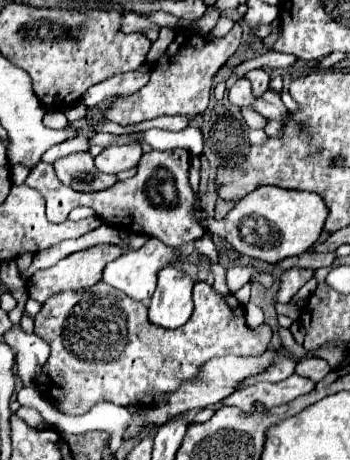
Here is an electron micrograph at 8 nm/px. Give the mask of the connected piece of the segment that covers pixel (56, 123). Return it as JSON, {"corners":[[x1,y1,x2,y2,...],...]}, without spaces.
{"corners":[[49,111,49,113,45,113,43,123,45,123,47,127,51,127,51,129,63,129,63,127,69,125,67,117,65,117,61,111]]}

